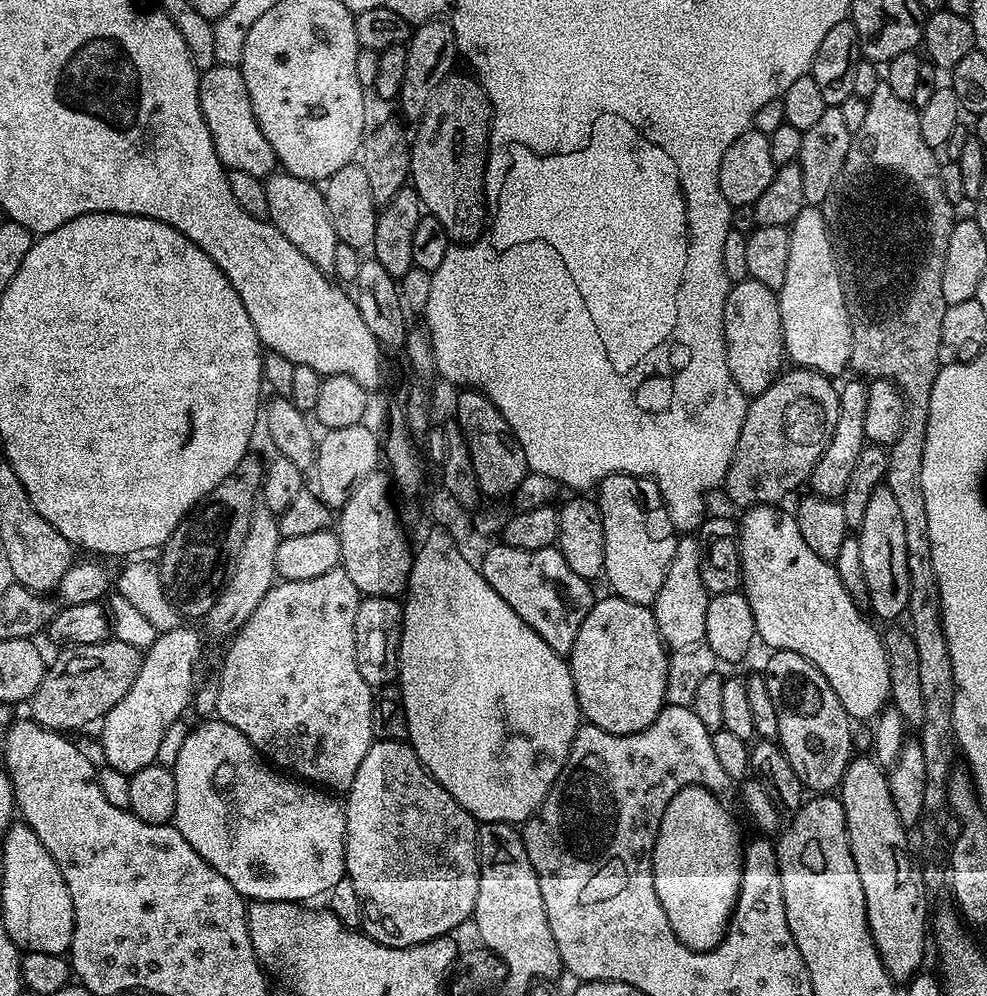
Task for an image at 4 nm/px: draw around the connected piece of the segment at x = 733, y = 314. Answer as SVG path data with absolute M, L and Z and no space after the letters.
M751 278L735 281L729 287L726 298L724 345L730 374L734 382L738 382L738 390L742 390L749 398L766 391L780 375L780 363L786 360L777 293Z

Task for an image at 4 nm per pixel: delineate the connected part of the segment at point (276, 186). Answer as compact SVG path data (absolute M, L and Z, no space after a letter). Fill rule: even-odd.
M277 170L264 180L266 190L266 206L268 220L278 231L286 234L318 270L331 273L334 266L334 250L338 243L334 234L334 226L330 222L330 214L326 214L326 202L319 183L303 180L294 174Z

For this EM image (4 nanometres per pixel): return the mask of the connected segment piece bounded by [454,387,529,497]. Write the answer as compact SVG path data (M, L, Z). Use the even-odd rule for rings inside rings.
M475 387L464 388L456 396L456 425L462 430L462 438L470 450L470 462L474 462L474 478L478 478L478 486L485 497L508 496L511 497L516 487L529 474L526 454L522 454L522 446L510 430L506 418L486 398L486 394L477 392Z

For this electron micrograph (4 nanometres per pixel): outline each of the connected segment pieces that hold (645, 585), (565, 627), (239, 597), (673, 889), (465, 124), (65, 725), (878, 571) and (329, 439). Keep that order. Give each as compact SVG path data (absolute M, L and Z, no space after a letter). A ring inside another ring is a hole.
M616 473L601 480L596 492L606 539L604 578L615 595L650 606L661 589L678 534L662 505L655 481Z
M497 542L493 548L485 550L478 567L486 582L494 586L498 598L506 601L510 610L514 610L550 650L563 657L571 653L574 638L578 638L578 630L582 630L582 622L586 622L586 614L590 614L594 603L593 585L566 566L566 558L562 558L559 547L518 550Z
M257 503L250 514L250 527L246 529L246 539L242 542L242 550L238 550L238 558L234 562L228 581L220 589L214 606L210 606L206 617L208 632L212 636L229 637L244 625L254 614L258 602L266 598L266 594L277 583L276 559L280 535L280 522L277 513L271 512L264 503Z
M692 784L688 788L678 790L678 794L674 794L674 798L670 798L670 802L662 814L662 822L658 826L658 834L652 851L654 890L658 894L658 902L662 902L662 910L666 913L666 922L670 922L670 930L674 930L677 938L695 952L709 952L711 948L717 948L720 945L721 940L724 938L724 932L728 928L728 921L732 918L732 911L736 909L736 900L740 897L740 872L744 868L742 840L740 844L740 832L736 829L731 814L720 805L720 799L721 797L717 793L701 788L699 784Z
M450 74L432 91L423 116L411 137L411 187L420 195L427 215L438 218L449 241L468 246L486 232L484 171L488 165L488 130L492 126L492 106L479 80Z
M115 638L103 640L101 644L73 644L57 652L60 653L57 654L56 661L47 665L41 685L34 690L30 699L30 716L43 728L65 734L72 734L75 728L84 728L87 724L95 725L103 721L107 712L118 706L122 698L126 698L126 690L134 686L134 678L138 678L138 670L144 661L141 649Z
M881 486L870 494L870 502L866 502L866 515L862 517L858 529L858 539L862 550L862 574L866 578L868 604L884 620L896 620L905 615L910 598L910 574L906 562L906 526L902 523L902 514L898 510L898 501L890 494L887 486Z
M367 423L354 426L338 426L329 428L316 441L316 485L314 491L326 502L326 506L333 510L343 508L350 498L354 486L366 478L366 474L377 471L382 460L382 440Z

